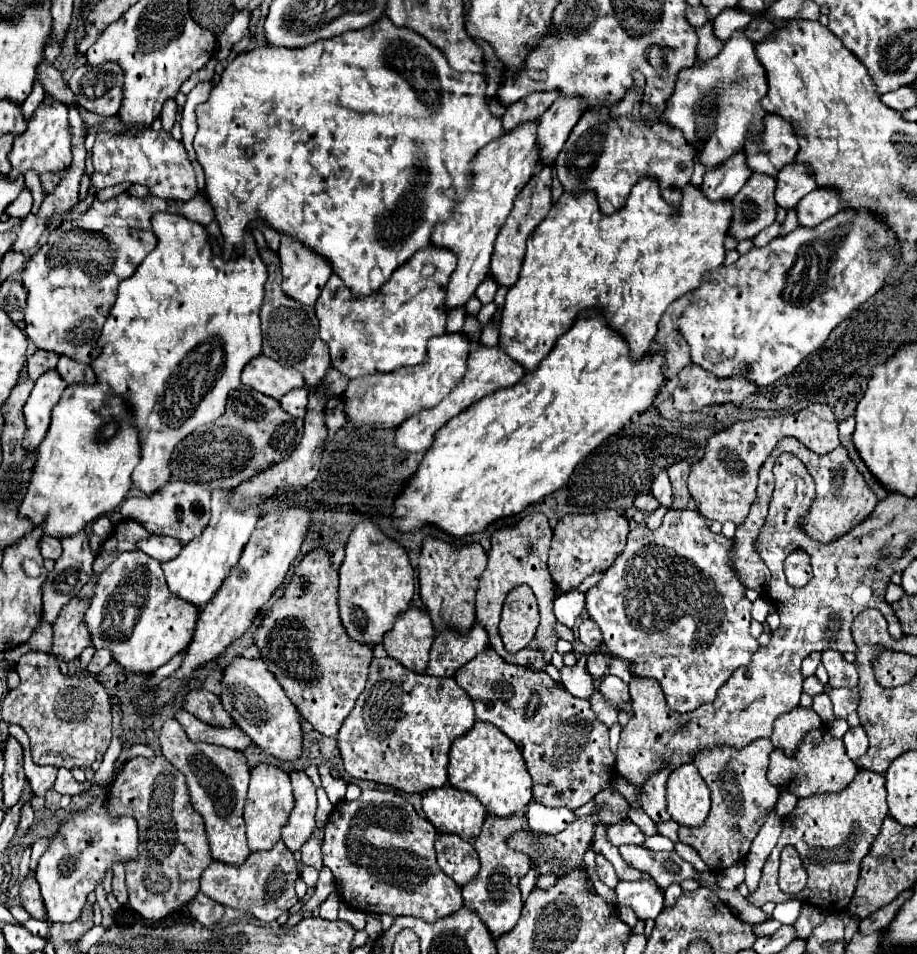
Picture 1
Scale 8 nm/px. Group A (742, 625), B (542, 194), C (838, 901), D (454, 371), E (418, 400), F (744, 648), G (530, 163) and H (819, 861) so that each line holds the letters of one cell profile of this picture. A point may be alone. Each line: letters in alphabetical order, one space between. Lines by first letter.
A F
B
C H
D E
G

